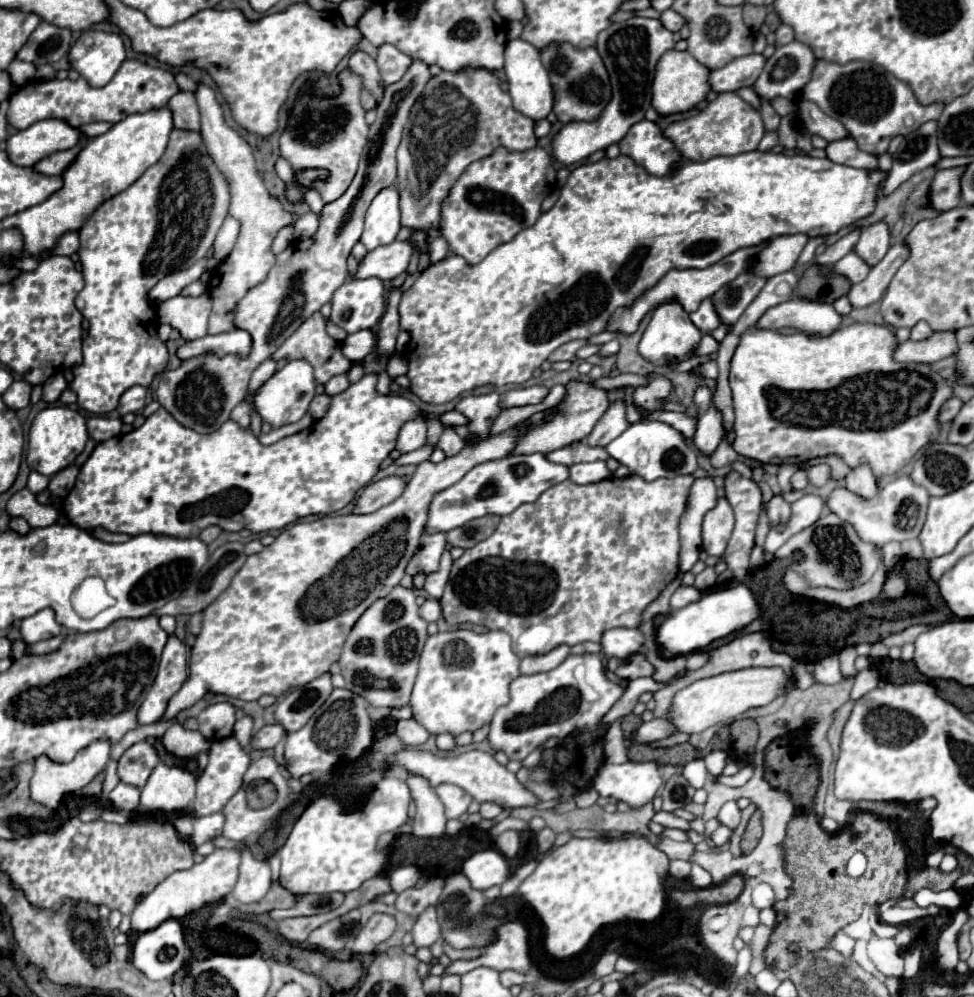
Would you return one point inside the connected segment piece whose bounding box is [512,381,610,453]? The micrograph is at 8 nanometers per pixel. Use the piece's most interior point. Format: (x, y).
(578, 413)

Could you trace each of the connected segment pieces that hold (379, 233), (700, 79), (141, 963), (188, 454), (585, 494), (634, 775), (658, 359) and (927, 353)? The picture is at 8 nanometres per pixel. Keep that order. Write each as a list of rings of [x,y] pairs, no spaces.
[[[392,185],[392,189],[384,189],[384,193],[378,193],[376,195],[376,201],[372,201],[372,205],[368,207],[368,213],[366,213],[366,227],[364,227],[364,233],[362,233],[362,243],[368,251],[380,247],[380,245],[388,245],[396,239],[400,231],[400,207],[398,207],[398,191],[396,187]]]
[[[670,49],[664,53],[658,63],[656,63],[656,73],[652,81],[652,107],[660,115],[670,115],[670,113],[680,113],[680,111],[690,111],[696,107],[700,101],[704,101],[708,89],[708,69],[700,65],[688,51],[676,51]]]
[[[168,919],[160,927],[140,933],[132,949],[132,965],[148,979],[170,979],[190,957],[178,919]]]
[[[376,373],[364,375],[358,383],[334,395],[326,415],[310,429],[284,437],[268,447],[262,445],[250,429],[230,419],[222,423],[222,429],[202,435],[182,427],[160,407],[142,427],[96,445],[88,461],[80,467],[72,493],[62,501],[62,513],[80,529],[104,527],[112,533],[162,533],[180,539],[198,537],[200,531],[210,525],[220,525],[224,531],[248,529],[252,533],[264,533],[284,529],[308,515],[330,515],[346,507],[358,489],[366,487],[378,473],[380,463],[396,445],[400,425],[416,417],[416,413],[422,413],[402,395],[378,393],[376,381]]]
[[[630,475],[630,477],[624,477],[624,479],[612,477],[612,479],[604,479],[604,481],[590,483],[590,485],[576,485],[576,483],[566,479],[566,481],[546,489],[534,503],[520,505],[514,513],[504,515],[498,523],[496,531],[488,539],[466,549],[464,555],[454,561],[450,581],[448,581],[448,589],[444,591],[444,595],[440,599],[446,621],[450,625],[474,623],[474,625],[482,625],[486,629],[504,629],[512,637],[512,647],[514,647],[514,653],[518,657],[544,655],[558,645],[574,647],[574,645],[584,643],[584,641],[600,641],[600,633],[604,633],[604,629],[638,627],[640,619],[642,619],[642,611],[678,575],[678,551],[680,551],[678,521],[680,521],[680,513],[684,513],[684,505],[686,505],[686,497],[688,497],[688,489],[690,489],[692,481],[694,481],[692,475],[680,475],[680,477],[656,479],[656,481],[648,483],[642,477]]]
[[[604,763],[594,777],[594,789],[600,795],[610,795],[632,807],[642,807],[652,801],[660,785],[660,769],[650,763],[638,763],[632,767]]]
[[[668,303],[668,305],[660,305],[658,309],[654,309],[652,319],[642,335],[642,341],[638,345],[638,353],[654,363],[654,365],[678,365],[682,361],[688,361],[696,355],[698,343],[702,339],[700,329],[696,329],[696,325],[692,325],[688,313],[684,313],[684,309],[680,309],[680,305],[676,303]]]
[[[952,331],[934,333],[928,341],[902,341],[894,347],[894,361],[900,363],[934,363],[938,359],[950,357],[952,349]]]

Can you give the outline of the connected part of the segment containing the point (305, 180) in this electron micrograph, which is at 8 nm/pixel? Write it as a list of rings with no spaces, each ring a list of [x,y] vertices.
[[[306,169],[306,171],[296,171],[296,179],[306,185],[306,187],[312,187],[312,181],[316,177],[326,177],[328,173],[324,173],[322,169]]]

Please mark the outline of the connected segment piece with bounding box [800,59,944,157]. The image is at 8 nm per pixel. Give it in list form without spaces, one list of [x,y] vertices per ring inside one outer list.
[[[818,59],[812,79],[802,89],[800,99],[816,103],[826,115],[836,117],[840,123],[844,123],[858,147],[876,157],[888,151],[892,137],[912,133],[912,129],[918,129],[924,121],[938,119],[944,109],[944,103],[918,103],[912,89],[904,81],[884,71],[880,65],[866,61],[850,61],[846,65],[838,65]]]

